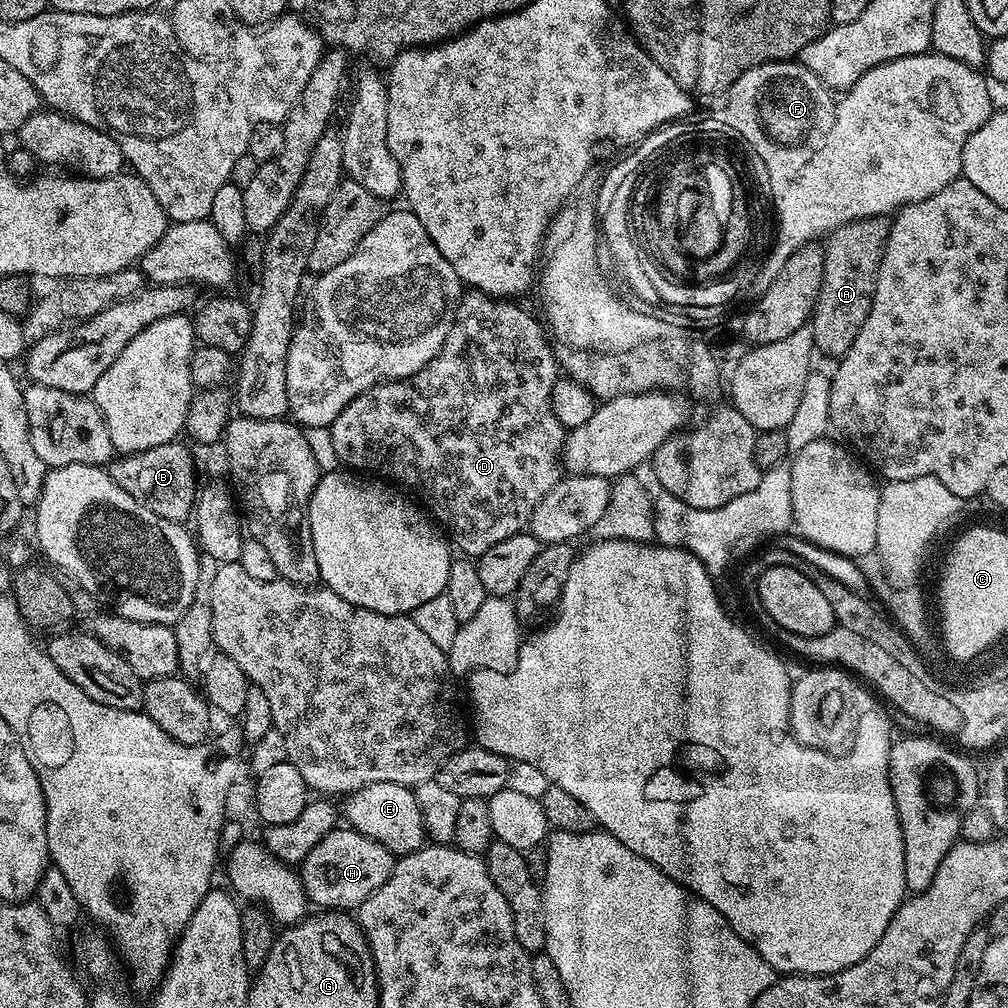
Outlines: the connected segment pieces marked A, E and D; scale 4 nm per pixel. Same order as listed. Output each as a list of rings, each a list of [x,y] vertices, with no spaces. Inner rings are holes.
[[[887,215],[871,216],[838,226],[824,240],[822,286],[810,321],[812,343],[819,355],[821,352],[824,356],[843,358],[850,346],[854,346],[854,338],[858,338],[858,330],[862,330],[862,322],[866,322],[870,314],[876,275],[884,253],[884,243],[888,241],[889,227]]]
[[[374,782],[347,793],[348,800],[342,804],[342,816],[346,819],[347,827],[355,832],[366,834],[366,838],[374,838],[386,850],[390,850],[393,857],[399,858],[410,854],[414,850],[423,848],[426,843],[422,810],[418,810],[416,793],[411,788],[402,786],[398,782]]]
[[[475,290],[465,291],[456,308],[456,317],[450,326],[450,334],[446,334],[446,342],[442,342],[442,350],[438,350],[434,359],[422,366],[422,370],[418,370],[413,376],[407,376],[404,380],[375,384],[370,390],[358,394],[344,407],[342,414],[334,418],[326,432],[329,442],[332,443],[333,454],[344,463],[341,465],[345,469],[355,470],[360,474],[375,474],[377,477],[389,476],[390,479],[397,480],[392,481],[397,485],[405,484],[410,491],[416,492],[415,499],[441,525],[444,523],[452,531],[457,546],[464,551],[461,553],[468,558],[479,558],[483,552],[490,550],[490,546],[502,542],[502,538],[510,538],[525,531],[538,502],[542,502],[542,498],[546,498],[548,491],[562,478],[562,453],[566,430],[560,425],[552,409],[552,388],[558,379],[558,356],[554,348],[552,352],[551,346],[548,345],[549,337],[546,335],[545,325],[539,319],[536,321],[526,309],[519,308],[516,304],[519,303],[508,298],[487,296],[486,293]]]

